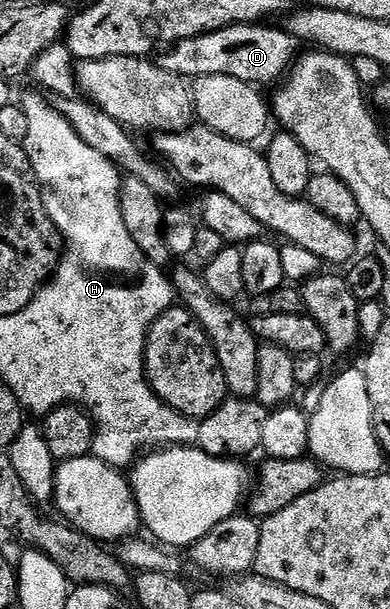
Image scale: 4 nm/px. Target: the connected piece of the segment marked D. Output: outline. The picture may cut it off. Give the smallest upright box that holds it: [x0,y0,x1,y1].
[159,24,299,88]

